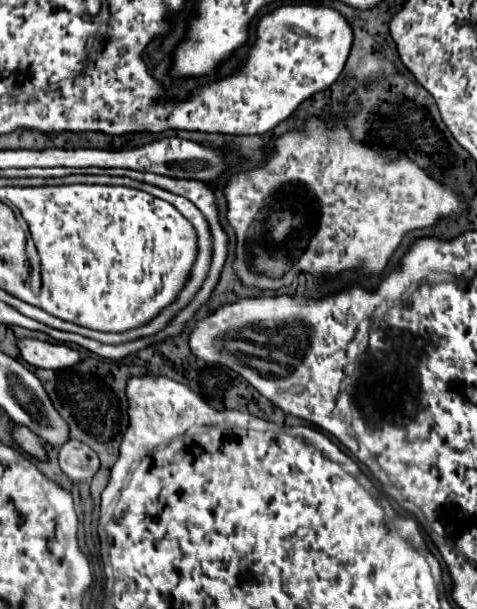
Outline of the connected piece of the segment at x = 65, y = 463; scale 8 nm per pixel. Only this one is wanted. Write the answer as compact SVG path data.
M69 440L59 450L59 466L73 480L89 480L99 468L97 454L79 440Z

